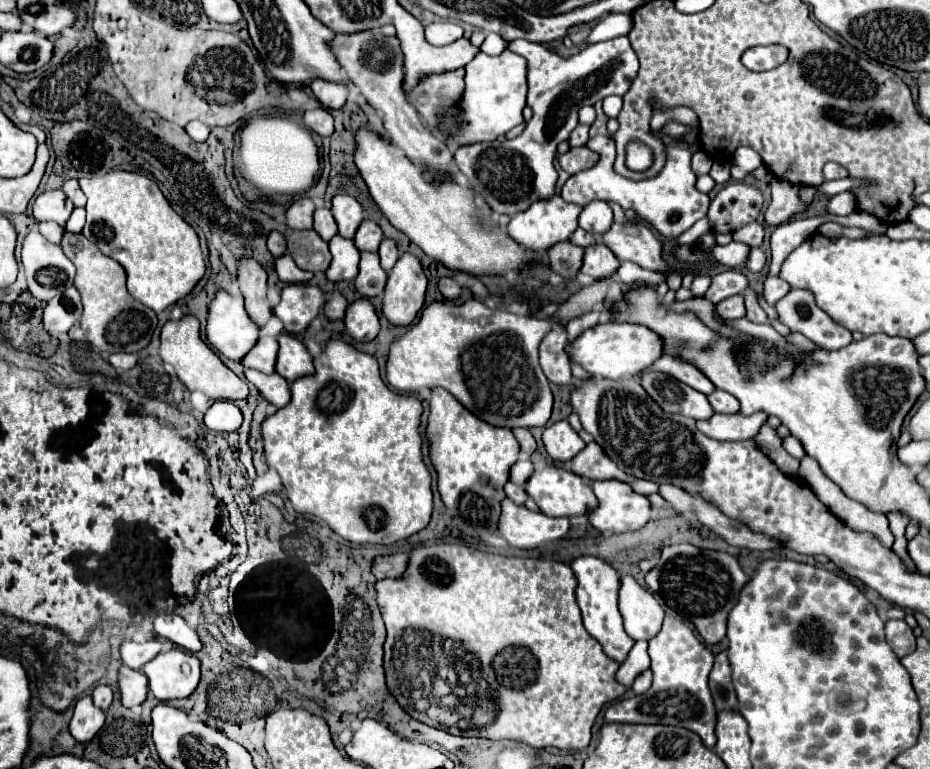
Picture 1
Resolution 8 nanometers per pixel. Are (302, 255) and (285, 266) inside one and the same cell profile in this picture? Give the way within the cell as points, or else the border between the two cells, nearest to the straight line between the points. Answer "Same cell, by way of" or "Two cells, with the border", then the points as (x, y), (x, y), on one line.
Two cells, with the border (288, 252), (289, 255), (291, 255), (291, 257), (293, 258), (293, 261), (295, 261), (295, 263), (301, 269), (312, 271), (314, 274)

